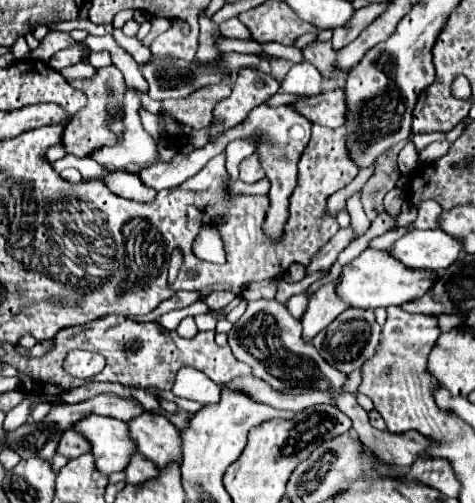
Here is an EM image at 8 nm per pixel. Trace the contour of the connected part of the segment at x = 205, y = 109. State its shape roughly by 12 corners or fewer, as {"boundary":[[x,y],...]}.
{"boundary":[[226,81],[192,95],[168,99],[162,111],[200,130],[218,101],[230,95]]}

